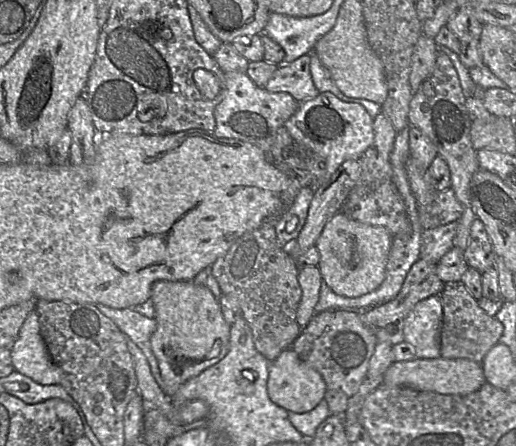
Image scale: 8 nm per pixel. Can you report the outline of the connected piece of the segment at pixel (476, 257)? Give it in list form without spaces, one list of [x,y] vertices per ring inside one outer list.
[[[475,219],[471,226],[470,239],[463,251],[468,267],[475,268],[481,273],[497,269],[497,256],[483,223]]]

